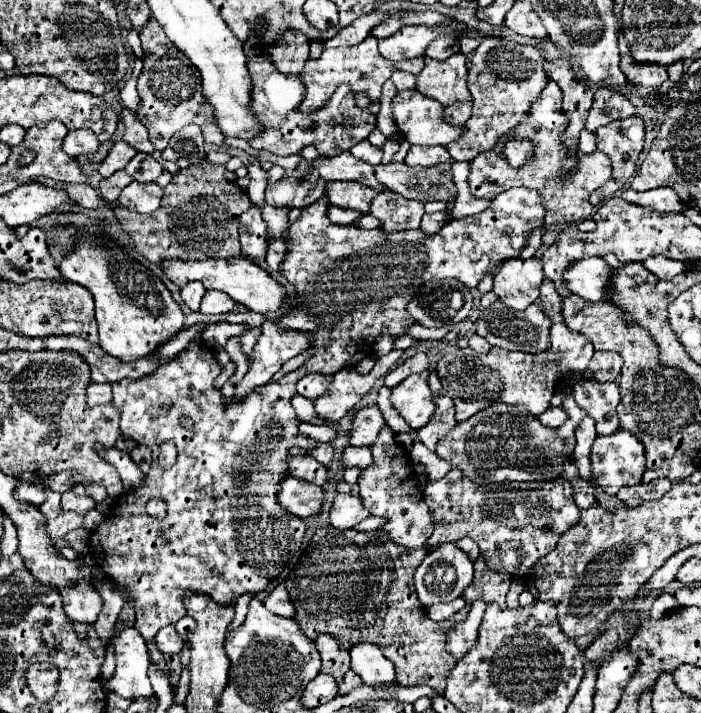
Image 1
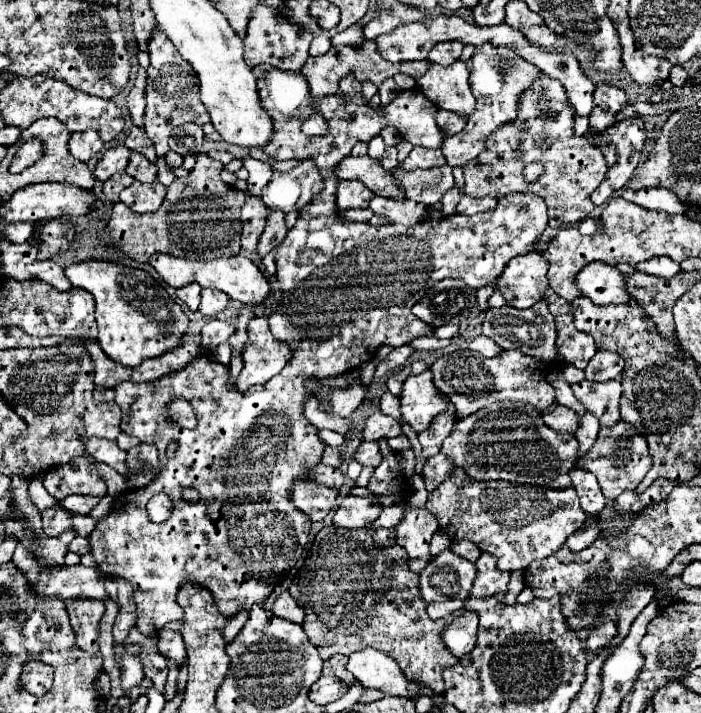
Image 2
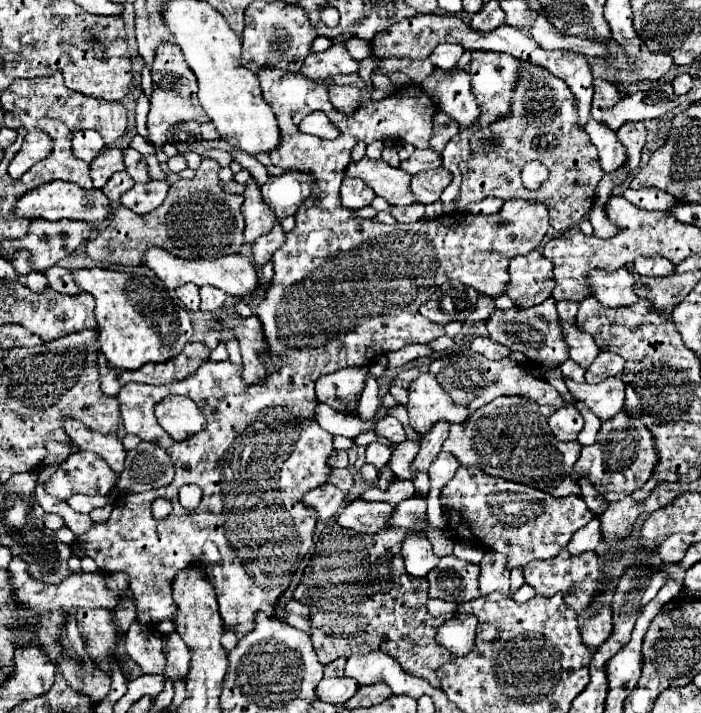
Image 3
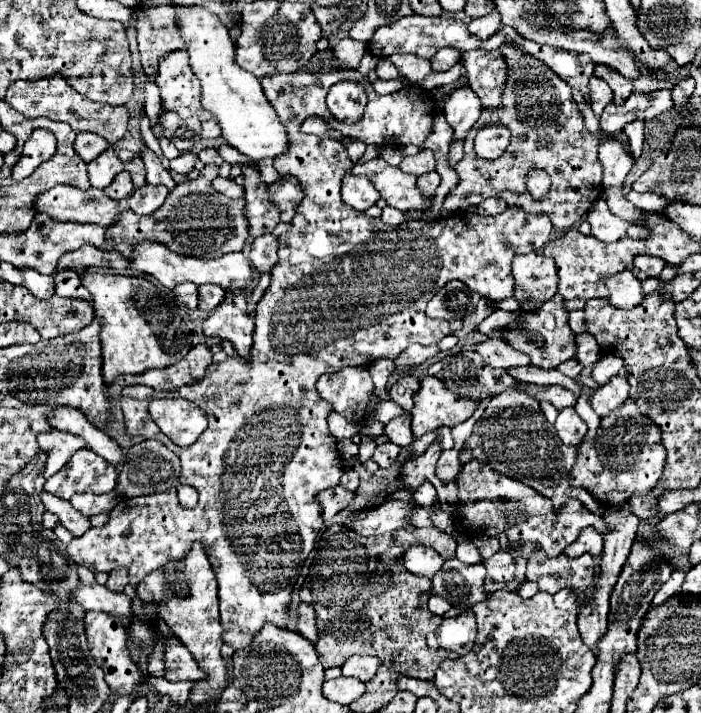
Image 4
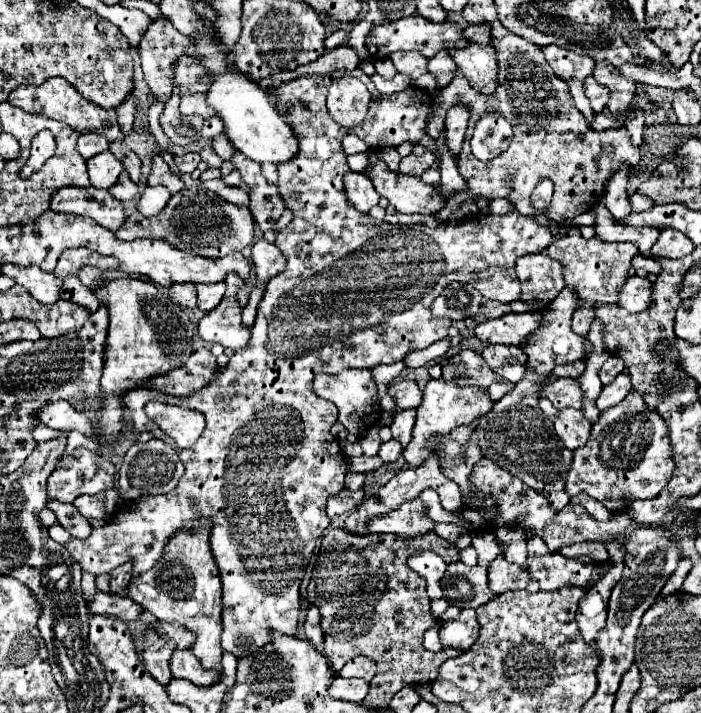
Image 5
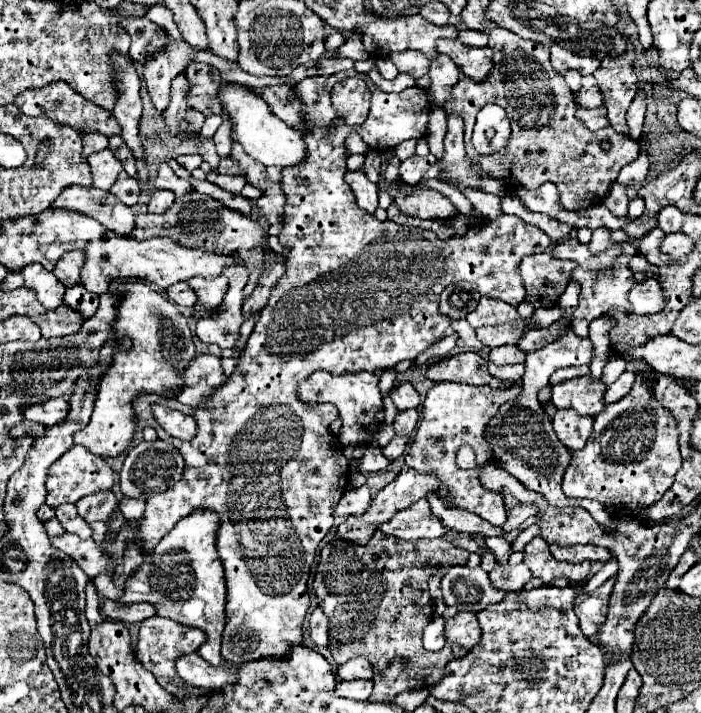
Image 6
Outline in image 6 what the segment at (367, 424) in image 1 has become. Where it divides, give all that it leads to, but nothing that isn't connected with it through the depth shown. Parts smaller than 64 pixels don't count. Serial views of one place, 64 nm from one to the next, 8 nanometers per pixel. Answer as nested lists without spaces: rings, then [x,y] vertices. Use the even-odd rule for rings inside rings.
[[[404,410],[404,412],[398,412],[396,418],[394,418],[394,430],[396,434],[406,434],[410,436],[418,424],[418,410]]]

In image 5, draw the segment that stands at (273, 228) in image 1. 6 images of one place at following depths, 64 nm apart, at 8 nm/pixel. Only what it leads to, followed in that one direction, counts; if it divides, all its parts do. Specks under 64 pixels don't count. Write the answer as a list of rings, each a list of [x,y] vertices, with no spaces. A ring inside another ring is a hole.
[[[264,238],[252,246],[252,258],[256,266],[256,284],[260,286],[280,274],[286,266],[286,258],[282,256],[282,252]]]

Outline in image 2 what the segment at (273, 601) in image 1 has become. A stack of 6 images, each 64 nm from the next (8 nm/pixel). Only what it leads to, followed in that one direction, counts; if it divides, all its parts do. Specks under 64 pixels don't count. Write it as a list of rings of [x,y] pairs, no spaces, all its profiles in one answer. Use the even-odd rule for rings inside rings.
[[[282,592],[282,596],[276,598],[272,612],[284,620],[294,622],[294,624],[304,624],[304,608],[298,606],[296,600],[288,592]]]

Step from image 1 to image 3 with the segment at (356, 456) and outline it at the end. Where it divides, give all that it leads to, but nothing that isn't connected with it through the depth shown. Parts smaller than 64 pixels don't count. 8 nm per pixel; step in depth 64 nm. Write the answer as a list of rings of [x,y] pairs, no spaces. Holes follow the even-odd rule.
[[[374,442],[374,444],[370,444],[368,450],[366,450],[366,462],[368,462],[368,464],[374,464],[376,468],[382,468],[382,466],[388,464],[392,452],[394,452],[394,448],[384,446],[384,444],[380,444],[380,442]]]

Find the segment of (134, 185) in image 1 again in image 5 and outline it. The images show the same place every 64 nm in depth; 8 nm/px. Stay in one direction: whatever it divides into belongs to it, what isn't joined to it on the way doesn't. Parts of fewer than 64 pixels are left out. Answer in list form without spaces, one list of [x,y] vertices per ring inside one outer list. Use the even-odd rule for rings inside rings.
[[[148,186],[144,190],[144,194],[138,198],[138,212],[142,212],[144,216],[156,216],[166,208],[170,198],[172,198],[172,194],[170,194],[168,188],[164,188],[164,186],[156,186],[156,188]]]

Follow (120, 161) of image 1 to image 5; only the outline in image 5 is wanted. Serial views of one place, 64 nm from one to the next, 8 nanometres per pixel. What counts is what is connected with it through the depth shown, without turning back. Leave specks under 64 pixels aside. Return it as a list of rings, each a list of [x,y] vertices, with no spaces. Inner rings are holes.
[[[104,150],[102,154],[96,154],[94,158],[88,160],[88,174],[90,174],[90,184],[94,188],[110,188],[118,180],[122,172],[120,160],[110,150]]]

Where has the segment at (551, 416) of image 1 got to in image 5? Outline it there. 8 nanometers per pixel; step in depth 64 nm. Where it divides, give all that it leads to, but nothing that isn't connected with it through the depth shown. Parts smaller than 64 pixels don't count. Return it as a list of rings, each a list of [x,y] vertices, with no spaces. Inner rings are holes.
[[[564,408],[554,418],[554,430],[568,450],[582,448],[590,438],[590,420],[580,410]]]

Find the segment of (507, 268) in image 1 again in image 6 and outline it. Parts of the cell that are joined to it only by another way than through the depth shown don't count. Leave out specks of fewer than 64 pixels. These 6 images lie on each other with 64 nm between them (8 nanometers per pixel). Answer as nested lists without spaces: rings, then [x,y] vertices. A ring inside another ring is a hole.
[[[548,252],[526,256],[520,264],[520,274],[528,292],[526,300],[536,308],[548,308],[550,304],[556,304],[570,282],[572,270],[574,262],[558,260]]]

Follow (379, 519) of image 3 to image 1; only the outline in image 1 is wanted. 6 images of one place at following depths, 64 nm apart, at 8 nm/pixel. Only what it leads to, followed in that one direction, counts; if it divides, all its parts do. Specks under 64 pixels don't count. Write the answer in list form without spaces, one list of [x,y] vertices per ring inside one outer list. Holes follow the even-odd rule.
[[[338,494],[332,502],[332,510],[330,510],[330,524],[338,530],[342,528],[354,528],[356,524],[360,524],[364,518],[370,516],[370,510],[366,510],[362,506],[362,498],[360,496],[352,496],[352,494]]]

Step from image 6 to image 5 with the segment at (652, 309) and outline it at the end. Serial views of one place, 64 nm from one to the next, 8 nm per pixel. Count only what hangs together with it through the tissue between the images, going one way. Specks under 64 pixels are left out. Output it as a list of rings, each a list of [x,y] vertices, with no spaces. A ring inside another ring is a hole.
[[[630,276],[618,294],[618,306],[628,312],[644,312],[652,306],[652,282],[640,276]]]

